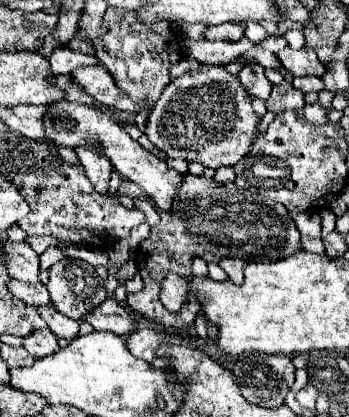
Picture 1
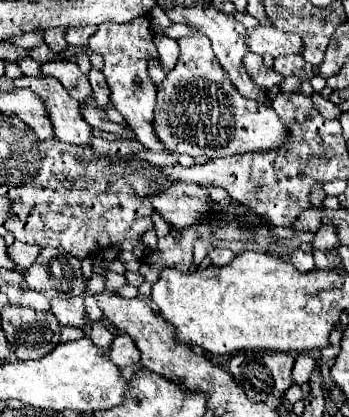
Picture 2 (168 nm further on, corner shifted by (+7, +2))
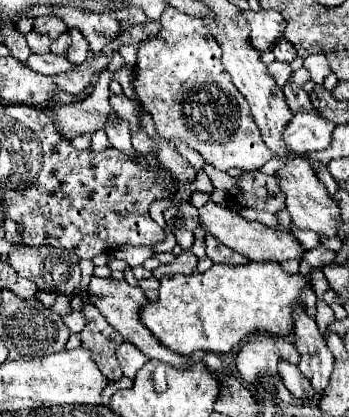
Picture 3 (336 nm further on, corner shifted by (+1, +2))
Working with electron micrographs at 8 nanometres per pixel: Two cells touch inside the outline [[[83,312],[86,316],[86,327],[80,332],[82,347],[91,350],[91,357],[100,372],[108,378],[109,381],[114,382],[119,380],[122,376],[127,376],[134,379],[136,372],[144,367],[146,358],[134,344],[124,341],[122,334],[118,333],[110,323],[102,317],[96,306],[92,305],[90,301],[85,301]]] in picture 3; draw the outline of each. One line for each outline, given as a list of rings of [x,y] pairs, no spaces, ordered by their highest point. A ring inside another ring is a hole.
[[[85,301],[83,312],[87,323],[80,332],[82,347],[91,350],[92,360],[109,381],[119,380],[123,373],[116,352],[124,341],[122,334],[102,317],[98,308],[90,301]]]
[[[123,341],[117,348],[117,360],[122,370],[123,376],[127,376],[130,379],[134,379],[136,372],[144,367],[146,358],[134,344]]]

